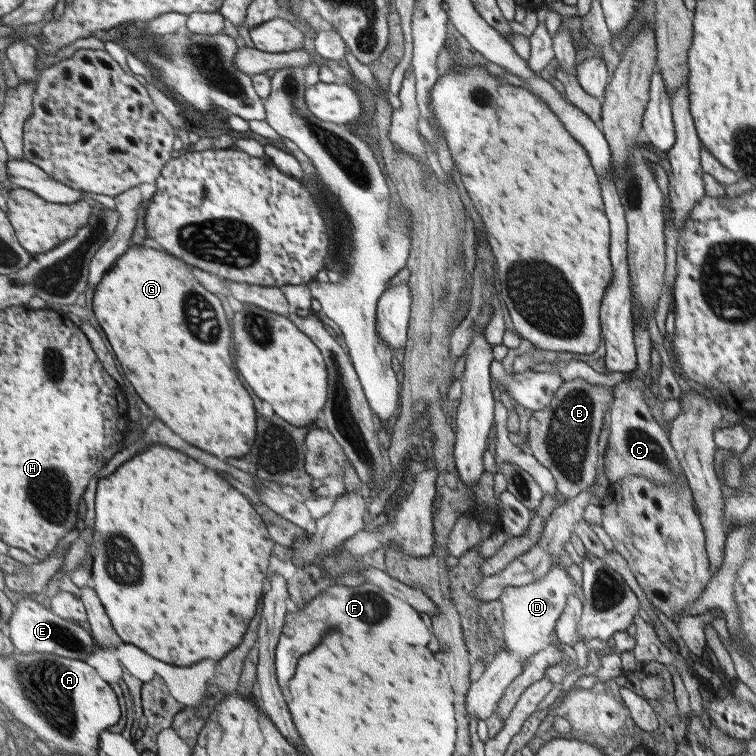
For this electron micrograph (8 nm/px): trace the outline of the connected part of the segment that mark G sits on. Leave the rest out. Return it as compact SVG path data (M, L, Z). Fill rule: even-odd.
M132 244L95 288L92 310L99 318L101 328L107 332L105 336L123 366L123 374L133 382L137 394L149 404L151 410L155 410L155 414L169 428L173 428L189 444L199 446L201 450L211 452L219 458L241 458L251 450L255 436L255 414L251 396L243 386L237 368L233 368L235 364L231 358L229 318L221 300L209 290L205 290L199 280L193 278L183 260L177 260L165 250ZM197 318L205 318L207 326L213 324L209 338L201 338L195 332L195 328L201 326Z

